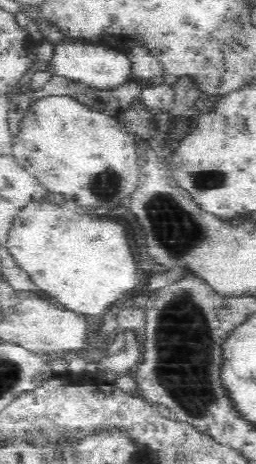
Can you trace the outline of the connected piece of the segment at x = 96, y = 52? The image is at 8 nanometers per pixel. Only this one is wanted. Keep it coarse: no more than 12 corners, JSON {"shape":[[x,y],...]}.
{"shape":[[67,37],[53,75],[103,91],[128,83],[129,57]]}

